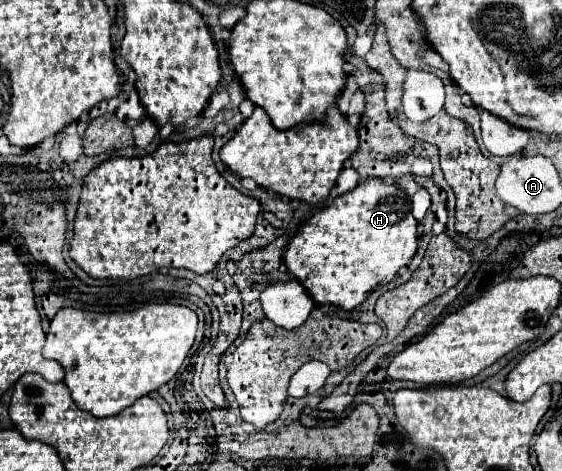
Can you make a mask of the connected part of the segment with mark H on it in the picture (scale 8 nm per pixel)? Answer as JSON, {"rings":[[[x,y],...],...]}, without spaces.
{"rings":[[[367,179],[315,213],[291,239],[283,261],[317,305],[335,305],[351,311],[375,287],[393,281],[397,271],[413,259],[417,253],[417,225],[411,215],[409,195],[397,185]]]}

